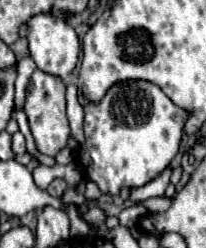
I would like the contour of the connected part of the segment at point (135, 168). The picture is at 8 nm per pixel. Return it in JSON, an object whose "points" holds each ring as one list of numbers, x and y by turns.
{"points":[[121,81,115,83,105,97,95,105,85,105,85,151,79,157,79,163,85,171,85,177,95,181,101,193,117,195,121,187,141,187,163,173,163,169,177,155,183,137,185,121,189,113,177,105,155,85,149,81]]}

